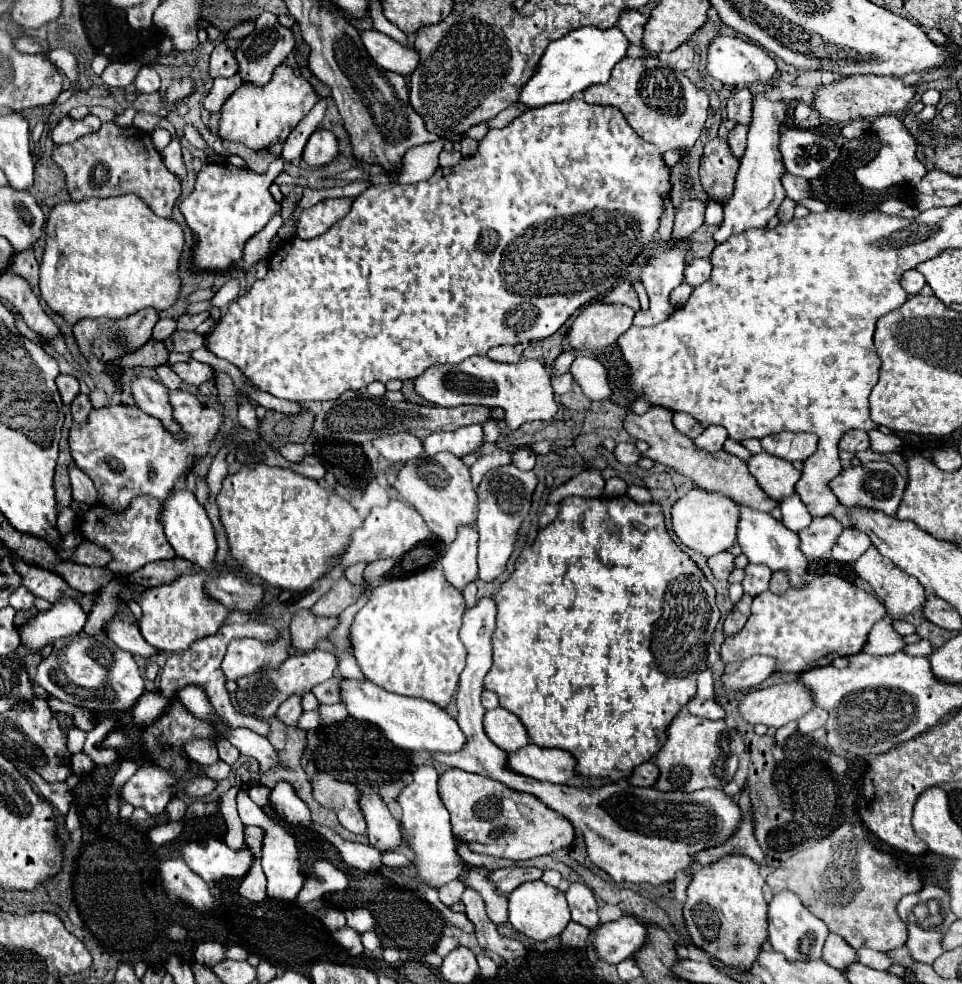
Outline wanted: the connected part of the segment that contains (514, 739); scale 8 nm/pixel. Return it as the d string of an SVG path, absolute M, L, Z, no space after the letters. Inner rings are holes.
M503 707L485 711L483 727L487 737L503 751L519 751L531 743L521 719Z

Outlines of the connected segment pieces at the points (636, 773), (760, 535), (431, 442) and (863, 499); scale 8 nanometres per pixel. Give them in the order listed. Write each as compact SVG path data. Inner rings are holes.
M645 761L639 767L635 767L633 773L627 777L627 781L637 787L651 787L655 779L657 779L657 767L651 761Z
M741 507L737 543L741 545L743 555L747 555L751 563L767 565L771 571L781 571L783 569L783 571L789 573L789 579L791 579L793 587L801 587L803 585L801 575L805 573L807 559L805 559L805 555L803 555L803 551L799 547L801 543L797 539L797 533L789 531L783 525L783 521L773 519L769 513L761 513L761 511L755 511L755 509L749 509L749 507Z
M469 425L461 427L451 433L433 433L423 441L425 455L435 455L439 451L449 451L457 457L463 457L467 453L479 451L483 443L483 429L481 425Z
M871 461L859 467L849 467L845 469L837 479L831 481L831 489L837 495L839 503L845 507L853 505L863 505L869 509L879 509L887 515L895 515L897 507L901 505L901 495L907 487L907 481L901 477L901 473L887 461Z

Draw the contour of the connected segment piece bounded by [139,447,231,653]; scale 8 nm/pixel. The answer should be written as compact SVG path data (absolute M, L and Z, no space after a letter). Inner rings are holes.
M222 447L215 455L215 459L213 459L213 463L209 467L209 473L207 473L211 499L205 505L205 509L207 509L207 515L209 515L215 533L217 533L218 545L214 566L210 571L195 571L191 575L179 577L177 581L173 581L169 585L153 587L141 597L139 605L143 609L143 617L139 621L139 629L141 629L143 637L145 637L145 641L149 645L157 647L159 651L173 651L175 653L175 651L189 649L189 645L195 643L197 639L215 635L219 631L219 627L225 623L227 615L231 613L229 607L221 607L221 603L217 603L217 599L209 599L209 595L205 595L205 579L214 579L219 573L218 567L225 563L225 559L229 559L227 537L225 531L223 531L221 521L219 521L219 509L217 509L217 503L215 503L215 495L221 489L223 477L227 475L226 457L228 453L229 450L226 447Z

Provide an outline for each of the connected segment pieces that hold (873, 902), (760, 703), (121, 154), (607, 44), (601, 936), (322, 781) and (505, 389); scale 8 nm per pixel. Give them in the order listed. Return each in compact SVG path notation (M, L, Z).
M851 825L845 827L835 829L823 839L805 841L795 855L775 867L765 881L773 893L783 889L795 891L807 909L817 915L831 933L841 935L853 949L897 949L907 941L907 927L897 915L897 903L901 897L917 893L923 887L921 877L891 853L857 839Z
M779 683L773 687L749 691L739 697L739 713L751 723L763 723L767 727L781 727L789 721L797 721L813 707L811 695L799 683Z
M103 123L99 131L59 145L53 153L53 161L63 169L65 185L73 201L135 193L155 215L171 217L171 209L181 193L179 177L165 167L159 151L153 147L151 135L135 127L123 129L115 123Z
M581 27L577 31L567 33L565 37L549 43L533 77L521 89L519 103L525 103L525 107L529 109L543 107L549 103L563 103L591 85L609 81L613 67L625 57L627 47L629 41L625 39L619 27L611 27L605 31L595 27Z
M623 915L617 921L605 923L599 927L593 941L597 953L607 963L621 963L627 957L633 957L635 951L647 943L649 925L639 921L633 915Z
M309 731L307 733L307 750L300 761L303 770L311 778L313 797L321 805L333 809L345 829L349 829L353 833L365 833L367 825L357 807L359 789L351 783L337 781L329 773L320 772L315 768L312 754L318 743L319 738L316 731Z
M469 357L457 365L433 365L415 379L415 393L425 401L439 407L457 405L487 405L503 407L507 427L515 431L535 419L551 419L557 413L549 371L535 359L523 359L519 363L497 363L489 357Z

